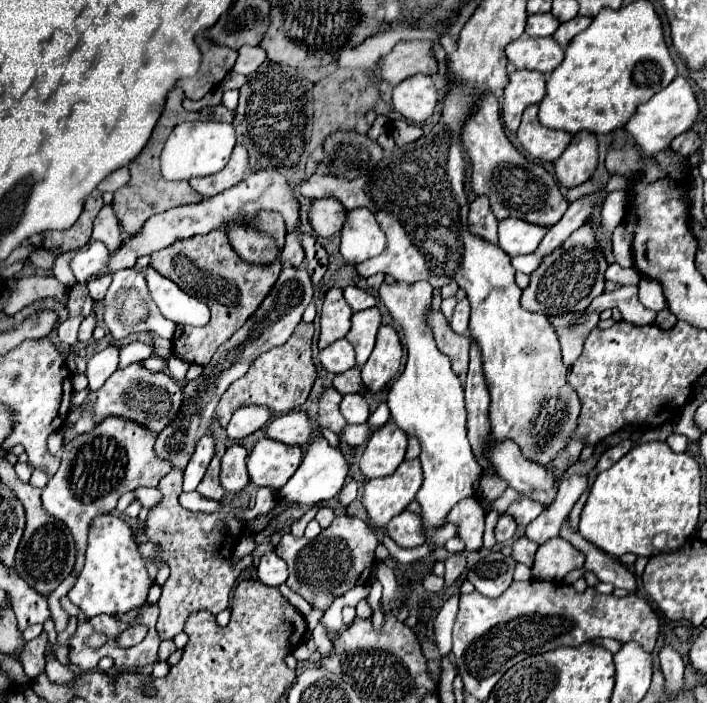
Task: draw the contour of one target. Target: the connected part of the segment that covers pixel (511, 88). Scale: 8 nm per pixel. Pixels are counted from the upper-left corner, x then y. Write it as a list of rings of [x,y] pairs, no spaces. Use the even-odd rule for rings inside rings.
[[[514,71],[508,77],[504,89],[504,107],[502,117],[504,125],[510,131],[516,131],[520,125],[522,111],[528,105],[540,103],[546,95],[546,75],[540,71]]]

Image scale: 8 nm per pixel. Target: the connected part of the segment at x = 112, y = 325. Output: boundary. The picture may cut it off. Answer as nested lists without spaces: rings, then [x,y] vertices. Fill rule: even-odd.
[[[124,269],[118,273],[112,273],[112,285],[104,297],[104,323],[108,325],[114,341],[120,341],[122,337],[136,333],[136,331],[156,331],[160,337],[164,339],[172,339],[174,337],[174,329],[176,323],[168,321],[160,309],[156,307],[156,303],[152,301],[148,287],[146,287],[146,279],[140,271],[136,269]]]

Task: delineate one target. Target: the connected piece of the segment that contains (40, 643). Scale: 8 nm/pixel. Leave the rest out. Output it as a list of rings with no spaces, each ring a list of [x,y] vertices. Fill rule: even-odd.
[[[42,633],[40,637],[28,641],[24,651],[20,653],[20,657],[16,657],[22,663],[26,675],[32,679],[44,669],[44,647],[46,647],[46,643],[48,643],[48,637],[46,637],[46,633]]]

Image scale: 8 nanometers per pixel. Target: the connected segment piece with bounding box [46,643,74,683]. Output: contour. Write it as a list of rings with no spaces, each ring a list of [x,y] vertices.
[[[48,643],[48,647],[46,647],[46,673],[48,673],[48,677],[54,681],[54,683],[66,683],[66,681],[70,681],[72,679],[72,671],[70,669],[66,669],[64,665],[60,665],[60,661],[58,659],[52,659],[50,657],[50,643]]]

